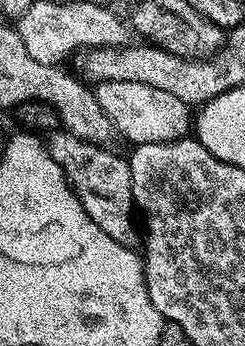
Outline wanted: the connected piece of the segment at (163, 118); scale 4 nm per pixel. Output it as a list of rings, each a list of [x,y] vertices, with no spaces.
[[[114,81],[97,84],[93,93],[100,108],[108,115],[113,130],[119,136],[122,134],[130,145],[171,143],[191,134],[191,104],[180,101],[180,97],[172,97],[172,93],[164,93],[164,89],[152,89],[152,85],[140,85],[134,81]]]

